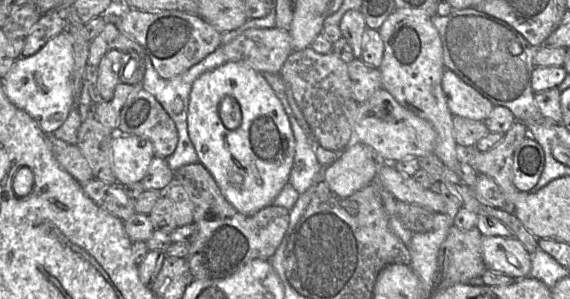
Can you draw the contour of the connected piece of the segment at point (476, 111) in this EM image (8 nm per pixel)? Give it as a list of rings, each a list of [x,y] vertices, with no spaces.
[[[450,69],[443,73],[442,88],[454,116],[486,121],[494,108],[494,104]]]

